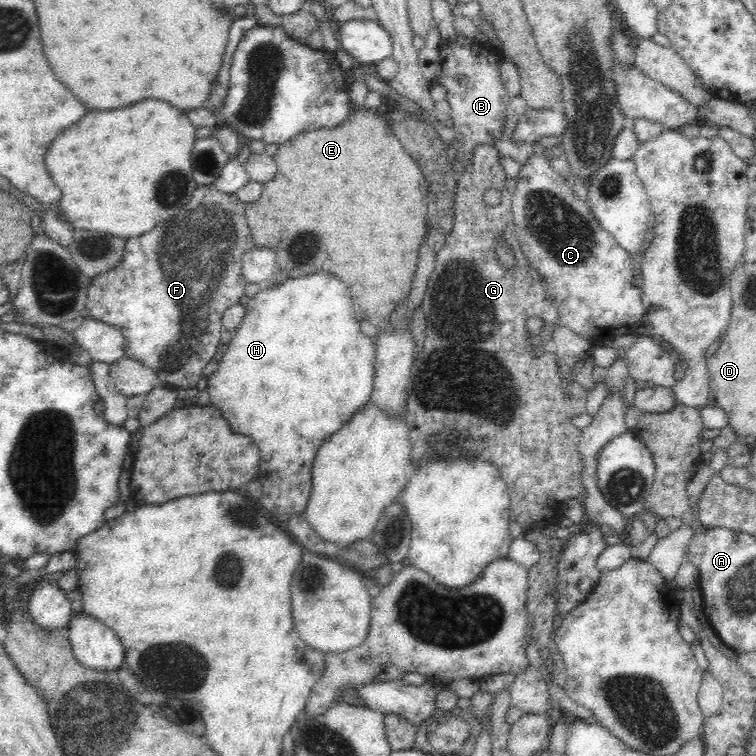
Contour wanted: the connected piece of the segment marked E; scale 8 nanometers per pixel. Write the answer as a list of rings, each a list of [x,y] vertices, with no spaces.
[[[350,102],[347,117],[344,117],[338,125],[320,127],[318,129],[306,129],[298,133],[290,140],[278,145],[276,154],[273,156],[277,169],[274,178],[262,183],[263,189],[260,196],[252,202],[245,204],[247,223],[255,244],[258,248],[270,248],[276,252],[277,266],[286,270],[290,276],[304,276],[316,270],[326,270],[336,274],[344,284],[348,286],[348,294],[354,298],[353,311],[358,321],[374,316],[374,321],[386,319],[394,312],[396,304],[404,298],[408,299],[412,286],[412,279],[417,270],[418,249],[425,242],[426,234],[430,229],[427,224],[427,182],[421,173],[417,162],[405,151],[398,139],[392,132],[386,110],[374,110],[365,105],[354,105]]]

